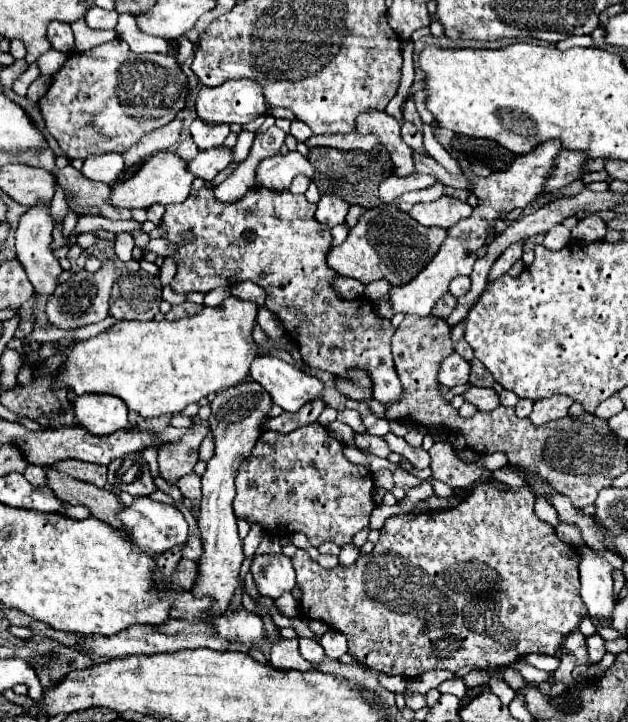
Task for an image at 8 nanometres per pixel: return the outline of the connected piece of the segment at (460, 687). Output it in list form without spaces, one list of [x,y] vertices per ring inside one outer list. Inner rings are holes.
[[[455,677],[454,679],[450,679],[441,683],[437,689],[441,694],[449,693],[457,696],[462,699],[467,692],[467,687],[462,678]]]

